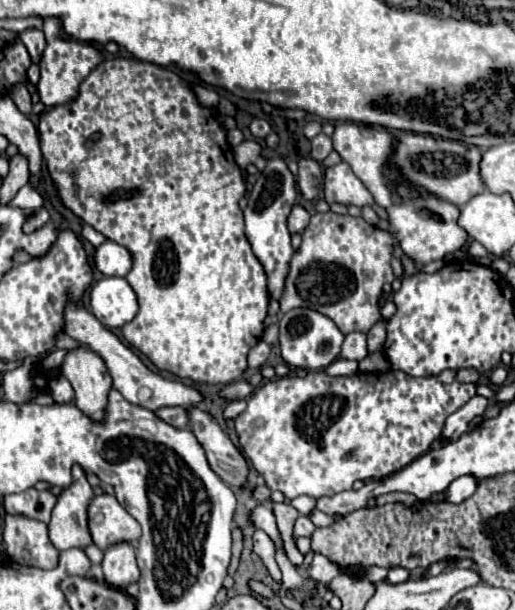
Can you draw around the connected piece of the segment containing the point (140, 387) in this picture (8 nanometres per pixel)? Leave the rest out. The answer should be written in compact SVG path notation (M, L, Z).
M70 301L64 307L64 333L70 335L72 339L76 339L82 345L88 345L90 349L94 349L104 361L106 367L114 379L114 387L124 395L124 399L128 399L134 405L146 407L146 409L162 409L162 407L172 407L172 405L182 405L182 407L194 407L198 403L204 401L204 395L190 385L184 385L182 381L170 381L164 379L162 375L150 371L134 351L130 351L126 345L120 343L120 339L106 329L82 303L78 301Z

